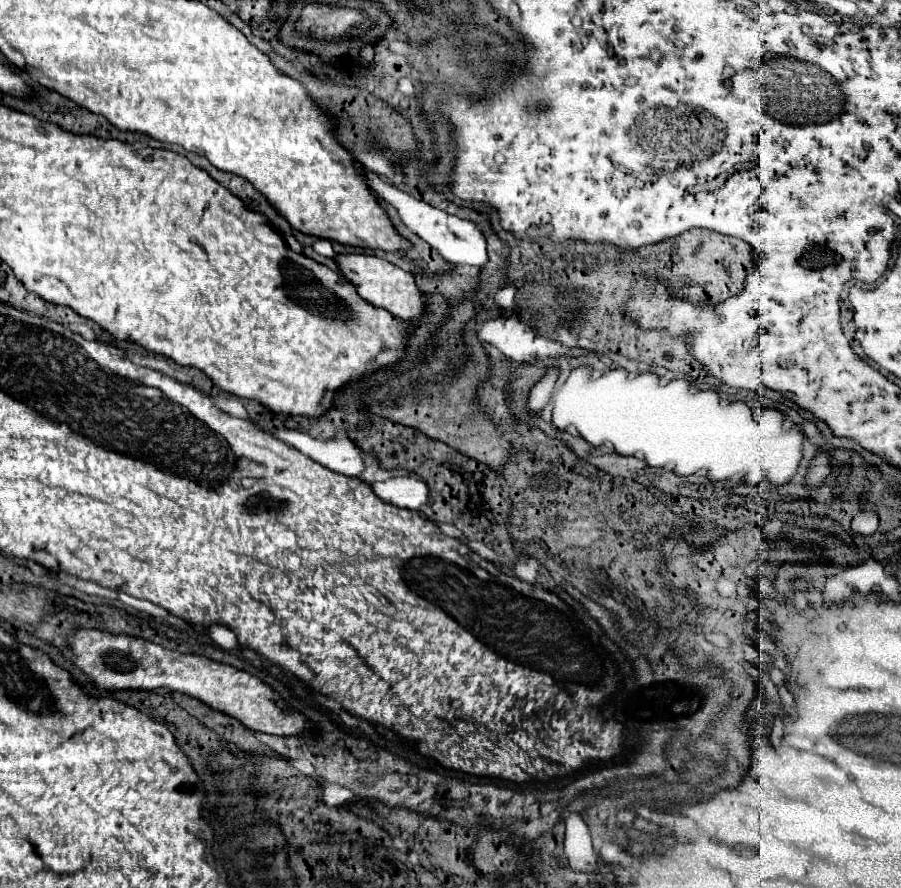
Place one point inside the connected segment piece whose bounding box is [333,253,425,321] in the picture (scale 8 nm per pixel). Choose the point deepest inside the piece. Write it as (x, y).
(383, 284)

